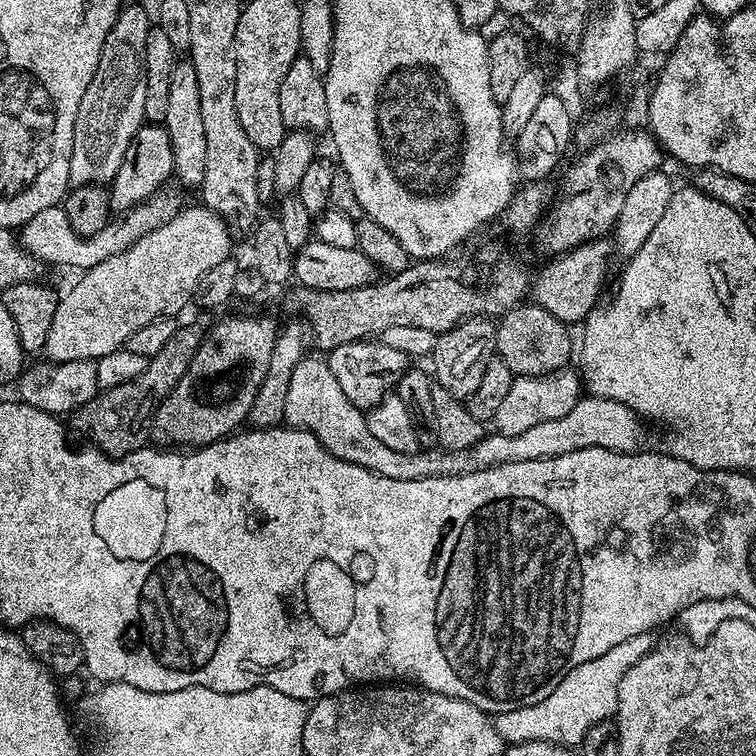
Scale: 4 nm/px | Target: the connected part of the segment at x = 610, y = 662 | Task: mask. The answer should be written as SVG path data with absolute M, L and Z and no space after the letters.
M643 632L634 638L626 638L626 642L618 642L618 646L606 650L606 654L598 654L598 658L590 658L590 662L582 662L582 666L574 666L574 670L570 670L570 674L566 674L566 678L562 678L562 682L558 682L558 686L554 686L554 690L542 702L534 702L534 706L522 706L518 710L495 713L494 723L498 734L504 739L505 745L521 744L522 742L550 742L564 746L579 745L584 737L584 732L590 730L596 723L611 721L615 717L618 706L618 686L622 682L626 670L630 670L630 666L634 666L634 662L642 659L650 651L653 643L652 632Z

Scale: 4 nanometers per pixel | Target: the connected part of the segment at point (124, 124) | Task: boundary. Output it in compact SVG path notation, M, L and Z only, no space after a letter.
M138 5L121 7L118 18L106 34L106 42L102 46L102 54L98 62L98 70L86 86L86 94L82 94L82 106L78 106L78 118L74 126L74 146L70 158L70 174L72 184L111 185L118 174L118 166L122 166L122 158L126 158L126 150L134 138L134 134L145 123L146 110L146 34L150 27L148 12Z

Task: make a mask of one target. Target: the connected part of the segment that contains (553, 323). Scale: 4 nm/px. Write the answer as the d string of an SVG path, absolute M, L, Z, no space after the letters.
M521 302L499 317L496 324L495 355L502 357L506 366L510 366L510 370L516 376L550 376L562 368L569 367L570 361L568 359L571 356L573 359L574 348L572 352L572 340L568 337L568 332L570 332L569 325L554 318L554 314L550 314L550 310L538 306L535 302Z

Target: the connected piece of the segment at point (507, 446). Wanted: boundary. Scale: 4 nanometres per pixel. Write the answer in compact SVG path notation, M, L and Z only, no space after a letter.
M305 358L298 362L298 366L294 366L294 374L290 374L290 390L286 394L284 419L291 427L304 428L316 435L318 442L330 454L354 466L362 466L382 478L399 480L421 480L427 476L461 476L499 464L554 458L558 454L570 454L570 450L583 448L636 452L641 447L640 435L644 432L643 426L645 427L633 408L622 406L622 402L614 402L610 398L588 394L579 400L574 410L570 410L570 414L554 418L554 422L538 422L538 426L530 426L530 430L522 430L522 434L504 436L501 432L493 431L466 450L441 450L432 446L427 450L402 454L398 450L390 450L390 446L374 438L367 415L361 408L354 406L350 398L346 398L334 374L330 374L330 366L324 358Z

